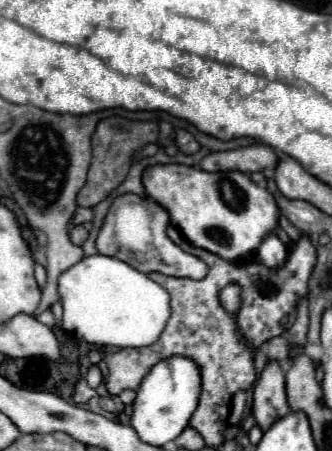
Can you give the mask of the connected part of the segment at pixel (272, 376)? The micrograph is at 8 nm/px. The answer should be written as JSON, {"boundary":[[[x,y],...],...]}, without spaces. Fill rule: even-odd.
{"boundary":[[[275,360],[265,364],[265,370],[261,372],[253,390],[255,420],[263,430],[267,430],[275,418],[281,418],[289,410],[285,396],[285,374]]]}

